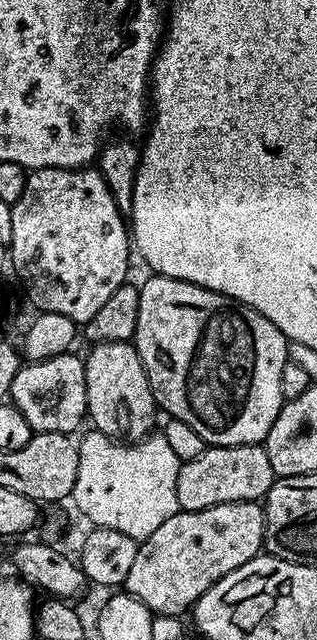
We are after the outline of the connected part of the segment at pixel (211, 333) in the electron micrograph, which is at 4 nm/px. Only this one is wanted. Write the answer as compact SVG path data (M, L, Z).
M149 275L145 282L140 282L139 288L135 344L158 406L164 412L166 409L169 417L183 419L187 427L199 431L206 446L264 442L283 404L279 382L285 362L289 360L289 341L279 327L240 301L232 301L190 281Z

